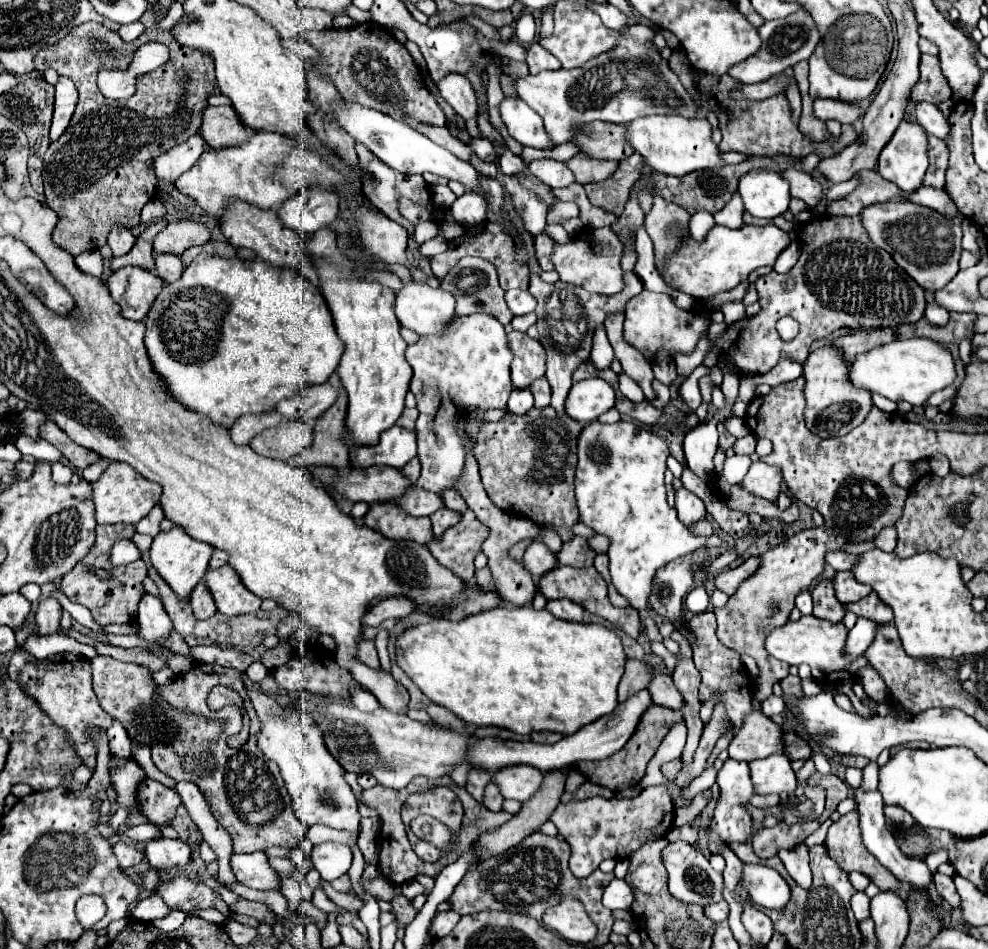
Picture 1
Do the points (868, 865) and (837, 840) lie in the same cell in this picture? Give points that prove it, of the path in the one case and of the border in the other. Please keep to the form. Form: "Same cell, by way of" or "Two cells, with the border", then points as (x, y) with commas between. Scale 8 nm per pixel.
Same cell, by way of (852, 852)

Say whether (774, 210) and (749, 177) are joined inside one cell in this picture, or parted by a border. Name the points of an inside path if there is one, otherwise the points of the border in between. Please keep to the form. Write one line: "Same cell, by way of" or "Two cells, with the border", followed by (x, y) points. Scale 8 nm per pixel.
Same cell, by way of (773, 211)

